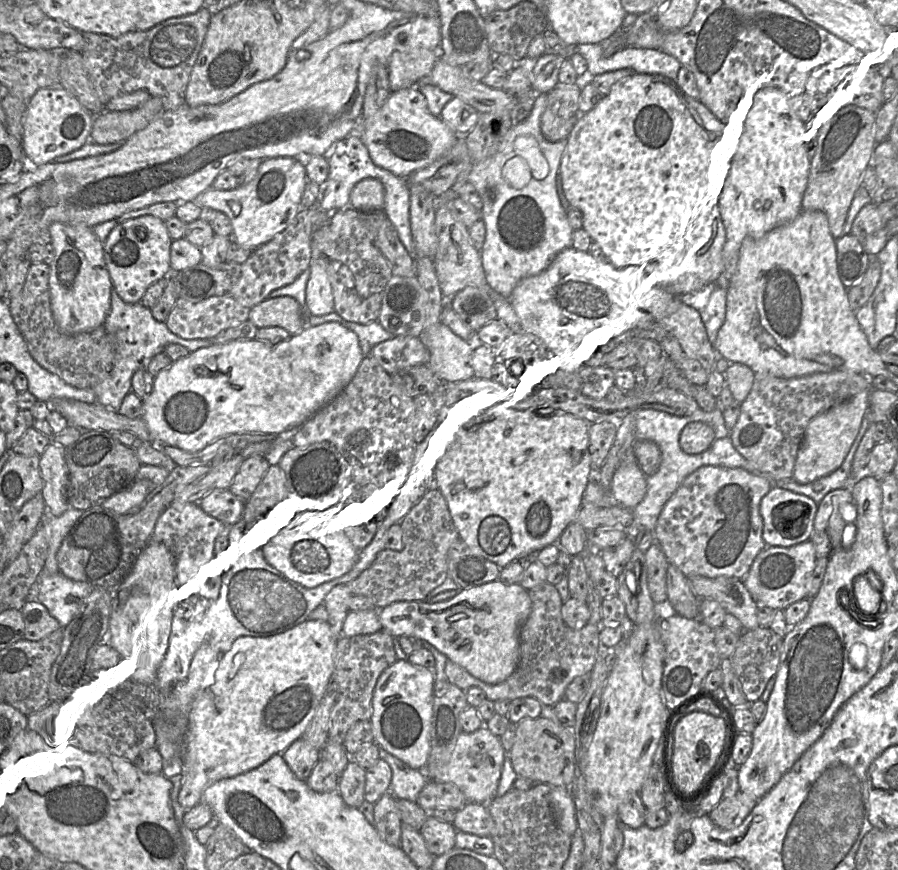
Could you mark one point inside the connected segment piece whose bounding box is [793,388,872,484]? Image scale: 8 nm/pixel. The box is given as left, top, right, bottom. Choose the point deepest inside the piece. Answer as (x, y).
(828, 438)

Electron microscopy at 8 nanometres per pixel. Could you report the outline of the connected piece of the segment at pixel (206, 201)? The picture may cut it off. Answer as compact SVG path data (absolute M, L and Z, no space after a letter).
M274 157L262 160L256 177L246 186L230 191L209 188L196 202L224 213L232 225L232 242L242 248L255 250L284 231L301 210L301 198L308 182L305 163L292 157Z

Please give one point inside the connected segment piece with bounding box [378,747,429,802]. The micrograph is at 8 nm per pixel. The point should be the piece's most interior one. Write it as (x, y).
(406, 783)

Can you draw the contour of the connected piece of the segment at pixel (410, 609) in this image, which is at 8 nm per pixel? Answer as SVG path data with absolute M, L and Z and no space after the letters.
M499 579L459 585L444 598L423 600L395 600L377 608L380 626L390 631L394 637L402 634L413 635L432 644L451 660L465 669L473 677L487 683L499 684L516 669L519 661L519 635L521 626L531 611L528 590L520 583L506 583Z

